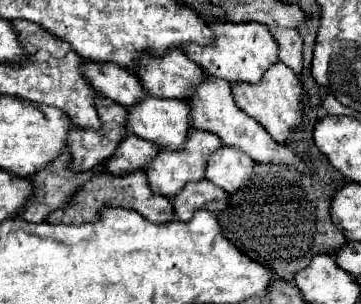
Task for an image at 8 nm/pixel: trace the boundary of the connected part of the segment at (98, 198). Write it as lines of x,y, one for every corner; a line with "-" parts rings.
137,170
133,174
127,176
113,176
109,172
99,174
97,178
93,178
91,182
87,182
69,202
69,206
61,212
61,222
63,224
89,224
89,222
97,222
99,220
99,212
101,208
111,208
111,206
121,206
121,208
131,208
139,214
143,214
149,222
157,222
157,224
167,224
171,220
175,220
173,216
173,204
169,198
155,194
149,188
147,176
143,170

